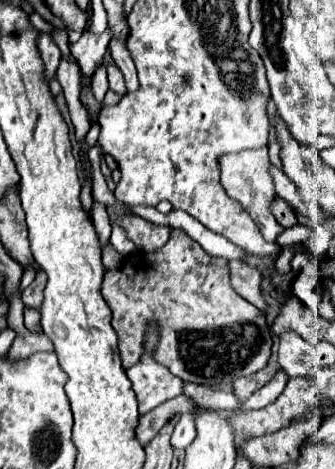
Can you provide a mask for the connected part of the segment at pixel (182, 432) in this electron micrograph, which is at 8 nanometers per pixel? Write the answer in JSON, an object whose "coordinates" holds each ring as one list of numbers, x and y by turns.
{"coordinates":[[183,414,179,424,175,426,175,432,173,432,173,438,171,438,171,444,173,448,181,448,185,450,195,438,195,424,191,420,191,414]]}

